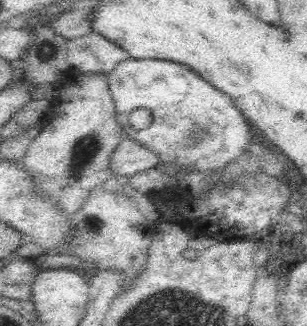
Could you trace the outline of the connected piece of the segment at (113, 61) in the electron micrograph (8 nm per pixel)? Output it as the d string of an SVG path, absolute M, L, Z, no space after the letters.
M89 31L85 36L71 38L67 40L67 56L70 69L79 73L109 73L116 68L122 60L127 60L130 56L126 50L117 46L114 42L103 38L96 32Z

